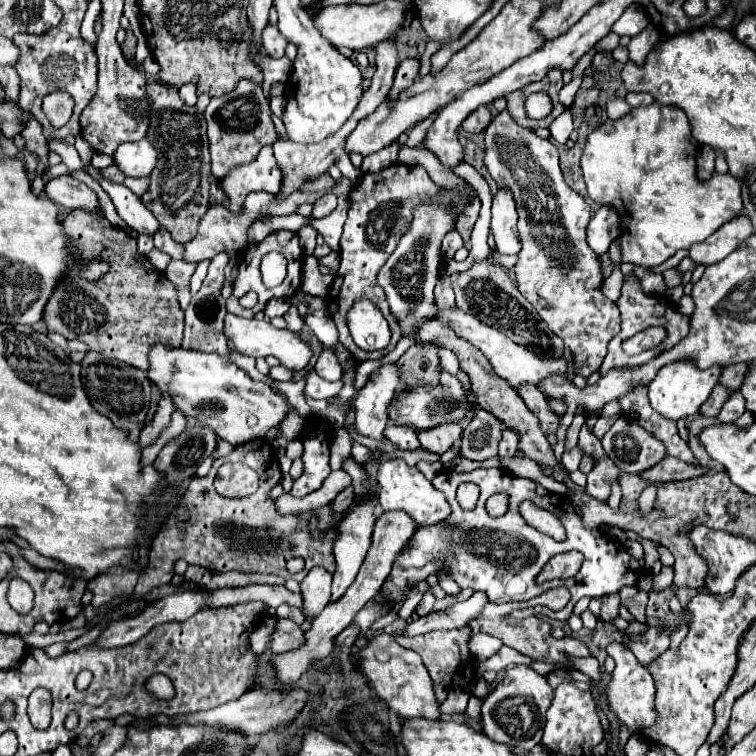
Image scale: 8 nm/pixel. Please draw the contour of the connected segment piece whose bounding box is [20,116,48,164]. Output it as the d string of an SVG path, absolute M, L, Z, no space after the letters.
M30 116L30 118L26 120L26 126L24 126L24 130L20 132L20 136L22 136L24 142L26 142L26 150L36 152L36 154L42 158L42 162L48 164L48 160L46 160L48 144L46 144L46 138L42 136L42 126L40 126L40 122L38 122L34 116Z

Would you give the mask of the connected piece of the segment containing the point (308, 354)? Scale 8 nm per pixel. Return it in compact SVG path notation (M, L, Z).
M232 312L226 314L224 318L224 336L234 344L234 348L240 352L240 354L246 354L246 356L276 356L280 360L280 364L288 370L302 370L308 366L310 358L312 358L312 348L308 342L300 340L294 332L286 330L286 328L274 328L270 322L264 322L264 320L254 320L254 318L242 318L242 316L236 316Z

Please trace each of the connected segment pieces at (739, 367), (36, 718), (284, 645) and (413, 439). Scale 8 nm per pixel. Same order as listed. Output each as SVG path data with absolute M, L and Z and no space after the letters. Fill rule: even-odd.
M730 364L722 370L722 384L724 386L730 386L730 388L740 388L744 378L748 376L748 366L746 364Z
M36 688L30 694L30 702L28 702L28 716L32 726L38 730L48 728L50 712L52 712L52 694L46 688Z
M278 618L276 624L274 624L274 632L270 634L270 644L268 648L274 652L274 654L282 654L282 652L288 652L290 648L296 648L300 646L302 642L302 630L296 622L288 620L288 618Z
M388 424L388 426L386 426L386 438L388 438L390 442L394 442L396 446L400 446L402 450L416 450L416 448L420 448L418 434L416 434L414 430L410 430L408 426Z

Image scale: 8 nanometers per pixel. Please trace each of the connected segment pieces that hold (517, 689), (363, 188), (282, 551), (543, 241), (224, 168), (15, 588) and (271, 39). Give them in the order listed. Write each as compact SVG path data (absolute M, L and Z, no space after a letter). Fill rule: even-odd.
M516 666L506 670L504 680L482 704L482 728L484 734L510 748L532 750L542 740L542 728L546 724L546 710L550 706L552 686L544 676L536 674L530 666Z
M392 164L376 174L364 174L360 184L356 184L350 192L350 210L348 210L348 218L346 218L342 240L340 240L340 260L342 262L340 262L340 270L332 282L332 290L328 296L328 308L330 308L330 314L336 322L336 326L338 326L340 342L354 354L354 358L358 362L386 356L388 352L392 352L396 348L398 340L402 338L402 332L400 332L402 328L388 308L384 290L378 284L374 284L374 280L376 280L378 270L386 264L388 256L396 250L404 232L410 228L410 224L414 220L414 208L420 204L432 204L434 196L438 196L442 200L442 206L452 216L452 220L458 220L460 212L470 204L470 196L466 196L464 192L446 190L440 196L438 190L440 190L440 186L432 182L432 178L428 176L428 172L422 166ZM362 298L378 304L378 308L384 312L384 318L388 320L388 324L392 328L392 344L394 346L386 348L388 352L386 350L362 352L350 336L350 330L346 324L346 314L354 306L354 300L362 300Z
M256 440L250 444L236 446L234 452L226 458L228 462L242 462L250 466L260 476L260 488L246 496L246 498L224 498L216 492L212 486L214 476L218 468L224 464L224 458L218 458L212 464L212 470L204 478L192 478L182 502L186 504L186 510L190 512L188 520L178 520L170 516L166 518L162 528L158 530L156 538L150 546L150 560L148 566L142 570L140 580L136 584L134 594L144 596L150 590L170 584L174 576L174 562L184 558L188 564L198 564L204 568L212 568L214 572L228 572L228 570L240 570L240 572L260 572L260 574L276 574L282 578L292 578L296 582L302 582L310 568L324 566L328 572L336 570L336 562L332 556L332 540L336 538L336 532L328 534L324 540L316 542L308 536L308 528L298 528L294 516L282 516L274 508L274 500L268 498L268 490L280 482L280 466L274 456L274 448L264 442ZM294 556L302 556L306 560L306 568L300 574L290 574L286 570L286 562Z
M504 110L500 112L494 122L486 128L486 156L484 162L488 166L488 172L496 180L498 186L508 186L514 190L514 198L518 204L518 232L522 240L522 252L518 254L518 264L514 266L518 290L530 300L530 304L536 306L542 320L546 320L548 328L564 340L568 350L574 354L576 360L576 374L582 374L588 378L592 372L596 372L606 356L606 346L610 338L618 334L620 328L620 314L612 300L608 300L602 292L602 272L600 272L600 260L590 252L590 246L586 244L586 226L590 222L590 206L586 200L576 194L562 178L559 153L550 142L544 138L538 138L532 130L518 126L512 116Z
M242 80L232 92L212 98L208 108L204 110L204 118L208 124L212 174L216 180L222 180L234 168L248 164L266 144L272 146L274 140L278 140L276 126L272 122L270 102L264 96L262 84L252 80Z
M14 578L10 582L8 602L18 614L28 614L34 608L34 590L32 590L32 586L22 578Z
M272 24L266 26L266 32L264 32L264 48L270 56L274 58L282 58L284 56L284 50L288 46L288 40L280 34L280 30Z

